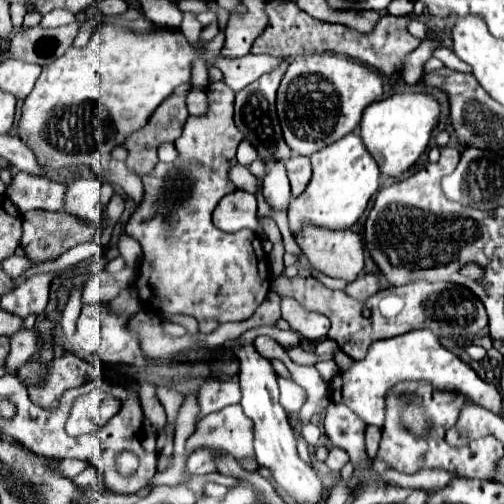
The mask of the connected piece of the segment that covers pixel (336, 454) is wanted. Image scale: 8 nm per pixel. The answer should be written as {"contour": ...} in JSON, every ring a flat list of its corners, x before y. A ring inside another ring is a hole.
{"contour":[[332,448,332,452,330,452,326,464,328,464,330,470,340,472,340,470,344,468,344,464,348,464,348,460,350,460,350,458,348,458,348,454,346,454,342,448]]}

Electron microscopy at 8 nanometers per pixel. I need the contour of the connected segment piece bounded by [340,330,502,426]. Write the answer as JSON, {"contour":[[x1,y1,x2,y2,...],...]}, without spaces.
{"contour":[[414,330,404,336,378,340,370,344,370,350,364,360,352,364,352,368,342,374,342,404,352,408,366,424,382,426,384,424,384,398,388,390,404,380,426,380,438,390,456,390,486,410,502,416,502,394,500,390,482,380,468,364,458,356,448,352,430,330]]}

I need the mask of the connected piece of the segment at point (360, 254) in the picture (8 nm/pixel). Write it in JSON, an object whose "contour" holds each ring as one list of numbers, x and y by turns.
{"contour":[[304,226,304,230,296,236,296,242,300,250,306,254,306,258,310,260,310,264,330,278,354,282,364,268,364,246,362,246,360,236,352,230,336,232,336,230,316,228,316,226]]}

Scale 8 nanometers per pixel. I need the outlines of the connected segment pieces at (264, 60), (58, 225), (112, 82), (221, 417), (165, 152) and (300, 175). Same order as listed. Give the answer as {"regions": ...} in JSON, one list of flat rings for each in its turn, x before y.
{"regions":[[[200,48,200,56,206,58,208,64,214,62,214,66,218,66,224,74,224,82,232,88,232,90,242,90,244,86,248,86,250,82,258,80,262,74,272,72,278,62,282,58,274,58,274,56,254,56,254,54,246,54,240,58,226,58,226,56,210,56]],[[30,210,30,212,24,214,24,232,22,232,20,248,24,250,26,258,32,260,32,266,40,266,44,262,50,262,50,260,58,258,60,254,74,248,76,244,92,240,96,236,96,232,98,232,96,226,76,222,76,218,72,218,70,214,64,214,64,212]],[[100,26,82,48,70,48,64,56,42,68,36,86,22,104,18,138,36,154,40,166,70,168,88,166,92,174,120,186,136,204,144,198,142,180,124,162,112,158,112,150,124,138,144,126,150,114,176,86,190,84,192,60,198,56,180,30,156,28,136,34,124,26]],[[240,406,212,412,198,422,196,432,186,440,186,454,200,450,200,446,226,450,236,460,252,456,252,422,248,422]],[[170,142,162,144,162,146,158,148,158,158,160,158,162,162,174,162,174,160,178,158,178,152,176,152,174,144,170,144]],[[292,156,284,164,286,164,290,186,292,186,292,196,296,198,296,196,300,196,304,192,304,188,310,182,310,176,312,176,310,158,306,158,306,156]]]}

